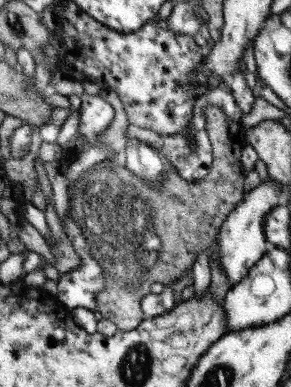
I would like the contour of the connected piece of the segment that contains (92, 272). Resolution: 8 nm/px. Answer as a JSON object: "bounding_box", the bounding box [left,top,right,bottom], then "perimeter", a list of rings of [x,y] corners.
{"bounding_box":[55,215,103,312],"perimeter":[[[67,215],[65,216],[65,230],[64,233],[68,237],[69,241],[71,242],[71,245],[73,246],[73,249],[81,259],[81,266],[77,268],[76,270],[71,270],[71,272],[65,272],[61,273],[59,276],[59,280],[57,280],[56,283],[56,295],[55,299],[58,300],[58,302],[65,306],[66,308],[71,311],[73,308],[85,308],[90,309],[92,312],[96,311],[96,293],[100,292],[101,289],[103,289],[103,276],[101,275],[101,269],[98,268],[97,262],[95,259],[92,258],[92,254],[88,252],[88,245],[85,243],[85,238],[83,237],[83,234],[81,233],[80,226],[76,224],[75,221],[72,221],[72,217]]]}

